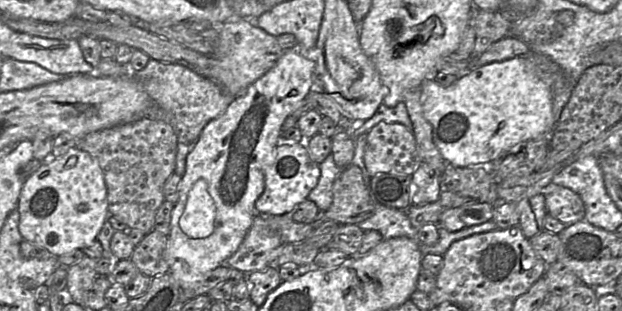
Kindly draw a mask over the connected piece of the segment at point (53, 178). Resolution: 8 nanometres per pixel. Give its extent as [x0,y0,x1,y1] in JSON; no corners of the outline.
[17,147,112,256]

